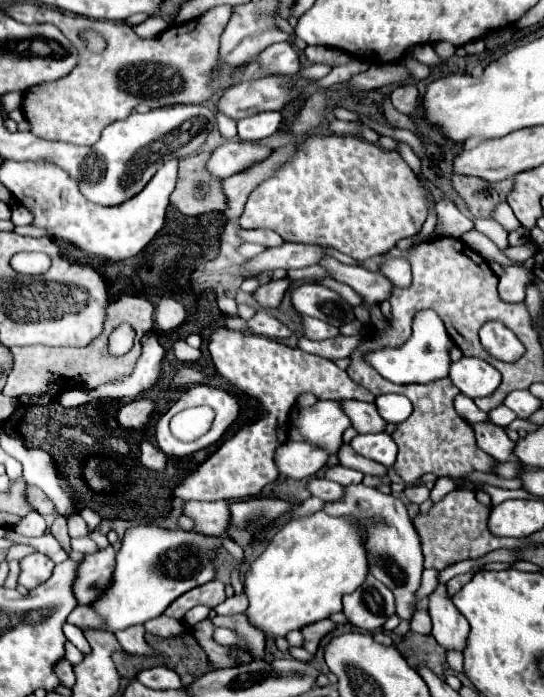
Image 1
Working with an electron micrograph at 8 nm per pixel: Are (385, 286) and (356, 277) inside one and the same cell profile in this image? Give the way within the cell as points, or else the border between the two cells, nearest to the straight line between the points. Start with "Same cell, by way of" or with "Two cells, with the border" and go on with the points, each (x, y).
Same cell, by way of (371, 292)

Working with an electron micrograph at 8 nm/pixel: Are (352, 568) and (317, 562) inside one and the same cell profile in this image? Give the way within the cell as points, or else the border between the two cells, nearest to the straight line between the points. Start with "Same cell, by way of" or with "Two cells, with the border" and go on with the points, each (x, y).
Same cell, by way of (332, 569)

